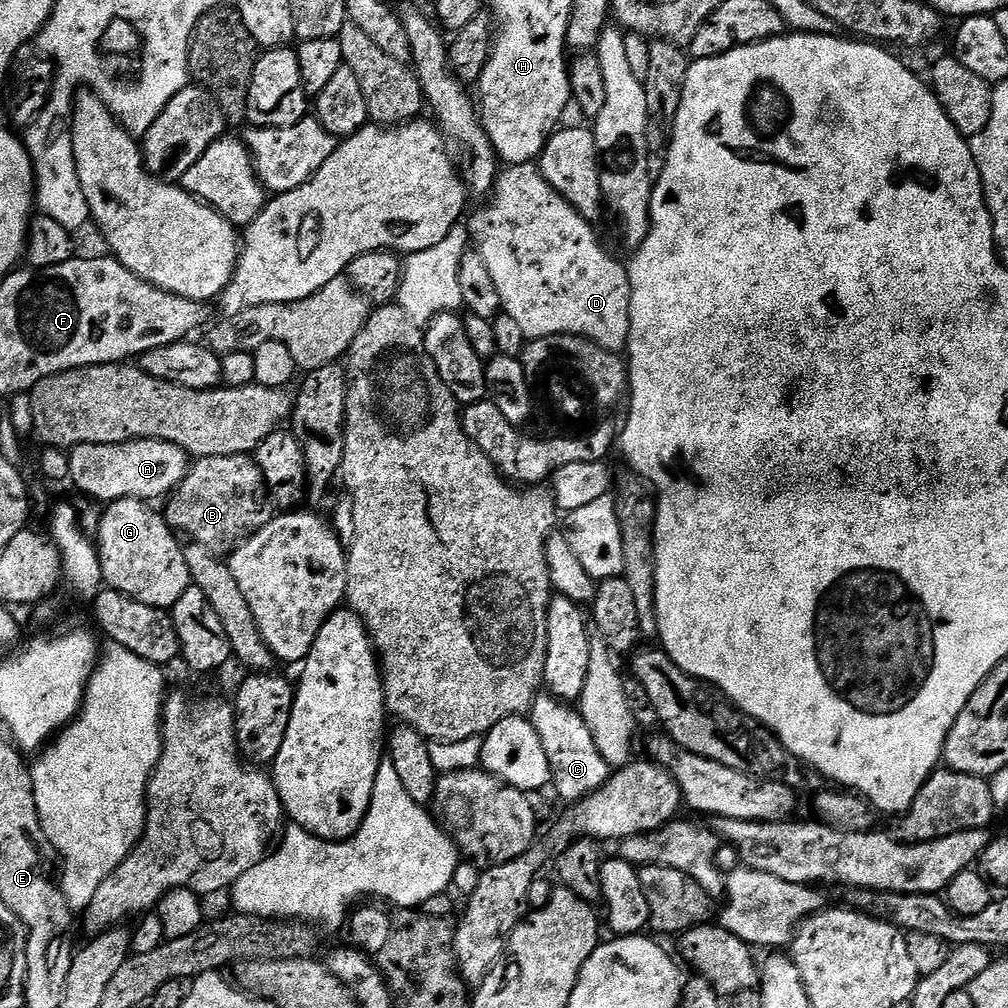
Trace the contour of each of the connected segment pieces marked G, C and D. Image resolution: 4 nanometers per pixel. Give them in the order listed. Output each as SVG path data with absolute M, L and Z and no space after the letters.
M113 500L105 508L108 509L100 516L98 538L96 537L105 585L143 605L170 610L174 602L178 602L178 598L191 587L189 567L186 565L183 545L177 540L179 537L163 515L157 509L156 512L152 509L155 507L151 503L143 500Z
M551 694L537 695L530 709L530 719L538 738L542 738L542 750L546 750L546 762L550 762L551 787L567 802L582 800L599 791L610 777L610 766L598 754L594 746L594 734L586 726L579 711L571 703L561 702Z
M535 163L531 164L509 164L496 177L496 185L492 187L490 195L487 197L485 208L480 208L472 216L472 221L467 221L466 227L470 233L471 243L475 251L482 254L482 262L486 262L486 267L490 269L490 278L494 278L494 286L498 286L498 298L503 315L514 318L518 326L522 329L522 334L528 340L540 340L544 336L581 336L587 340L592 340L598 346L605 348L607 352L623 353L628 346L628 335L630 334L630 282L628 281L628 269L623 263L619 264L606 249L600 245L600 240L596 237L596 232L591 223L574 210L542 178L539 167Z

